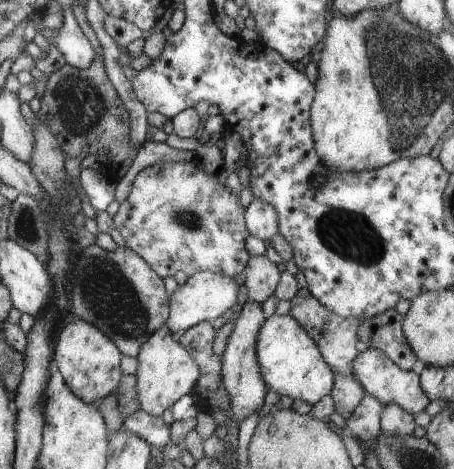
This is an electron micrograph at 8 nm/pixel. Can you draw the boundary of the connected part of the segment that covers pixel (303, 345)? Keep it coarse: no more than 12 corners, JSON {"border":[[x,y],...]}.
{"border":[[290,315],[258,332],[266,388],[314,406],[336,370]]}

